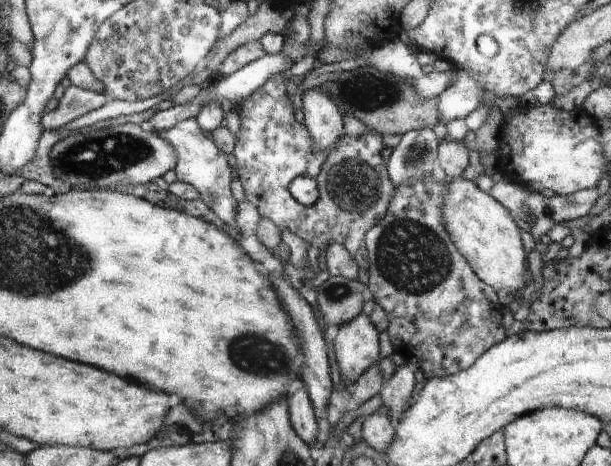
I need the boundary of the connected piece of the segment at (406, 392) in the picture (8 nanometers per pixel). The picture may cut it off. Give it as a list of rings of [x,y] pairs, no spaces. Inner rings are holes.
[[[399,366],[390,380],[380,391],[382,405],[389,409],[388,416],[391,421],[397,421],[403,417],[404,411],[417,400],[413,394],[415,389],[415,376],[407,366]]]

